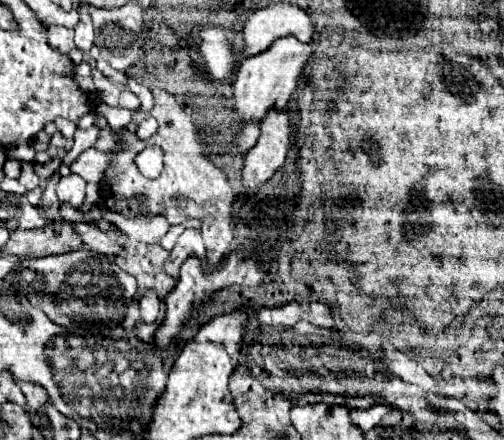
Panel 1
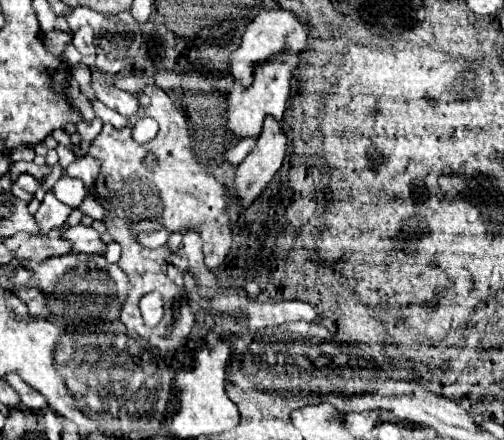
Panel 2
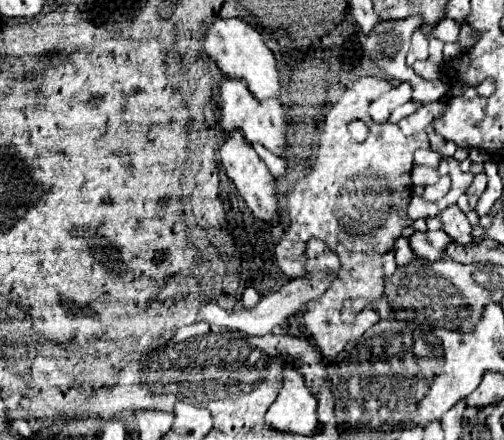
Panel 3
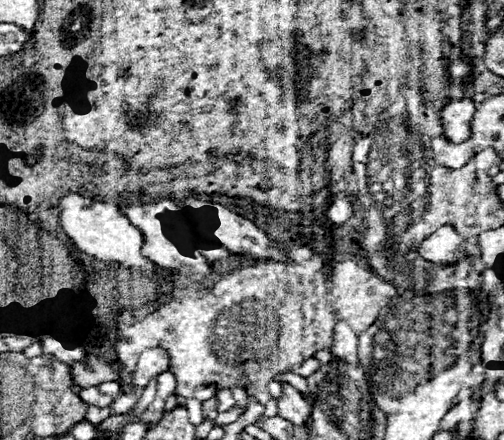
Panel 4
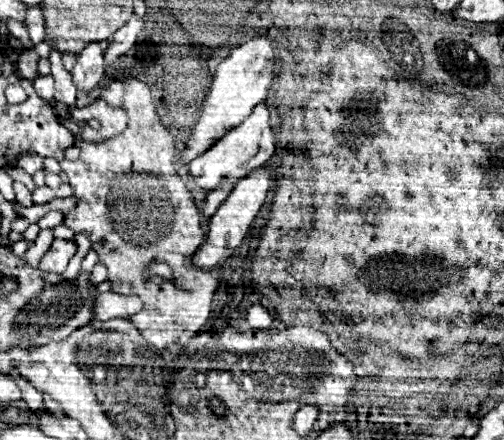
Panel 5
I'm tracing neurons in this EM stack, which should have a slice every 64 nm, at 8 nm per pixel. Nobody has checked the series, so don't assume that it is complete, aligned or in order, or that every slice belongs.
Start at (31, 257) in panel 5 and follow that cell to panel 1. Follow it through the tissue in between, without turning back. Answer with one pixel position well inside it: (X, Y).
(50, 205)

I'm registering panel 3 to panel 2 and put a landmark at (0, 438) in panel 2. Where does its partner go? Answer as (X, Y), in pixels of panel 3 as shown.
(503, 438)

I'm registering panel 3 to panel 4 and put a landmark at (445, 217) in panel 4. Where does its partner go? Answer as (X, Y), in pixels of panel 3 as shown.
(260, 413)

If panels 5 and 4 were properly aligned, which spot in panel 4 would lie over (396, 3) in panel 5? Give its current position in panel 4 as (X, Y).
(26, 90)

